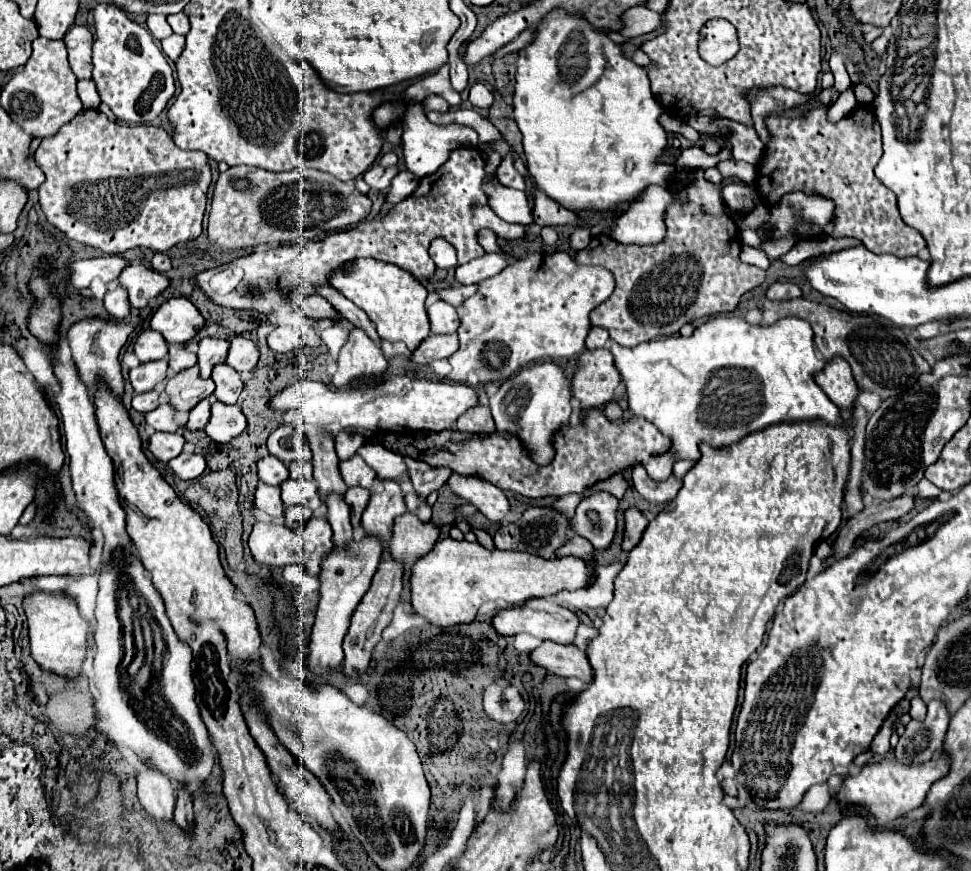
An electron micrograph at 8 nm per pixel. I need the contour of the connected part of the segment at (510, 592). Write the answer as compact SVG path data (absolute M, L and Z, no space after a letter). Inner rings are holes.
M440 539L432 551L410 567L412 611L438 627L472 623L484 601L522 603L532 597L548 597L560 591L576 591L594 585L596 577L580 557L542 559L530 553L484 549L480 543Z

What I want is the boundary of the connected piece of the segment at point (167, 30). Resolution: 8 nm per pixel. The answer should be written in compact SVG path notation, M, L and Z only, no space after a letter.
M150 15L148 17L148 29L156 39L166 39L174 33L166 21L166 15Z

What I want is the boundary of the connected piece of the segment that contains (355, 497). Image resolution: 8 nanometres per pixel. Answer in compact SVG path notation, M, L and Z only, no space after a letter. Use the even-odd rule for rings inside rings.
M350 487L346 491L344 499L352 509L352 527L358 527L360 519L362 519L362 513L364 513L364 509L368 505L368 499L370 499L370 491L364 489L364 487Z

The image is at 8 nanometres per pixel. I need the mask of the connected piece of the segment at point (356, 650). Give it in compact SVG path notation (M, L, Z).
M386 555L380 561L380 567L372 579L370 589L366 591L360 605L356 607L352 621L350 621L350 629L344 637L344 655L346 655L344 657L344 673L348 677L356 677L366 671L374 645L382 639L384 627L392 621L392 611L400 603L400 593L402 593L402 575L404 575L402 569L404 569L404 565L400 561Z

